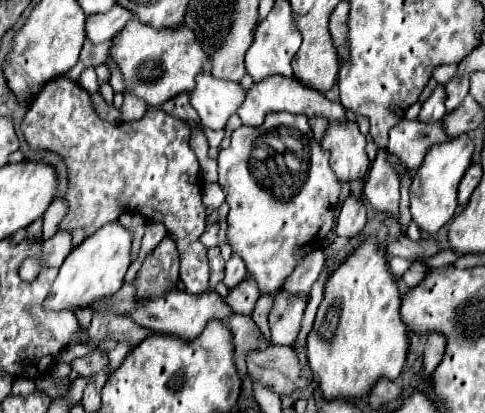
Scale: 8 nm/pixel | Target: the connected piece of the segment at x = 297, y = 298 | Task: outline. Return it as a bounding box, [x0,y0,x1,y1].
[269,288,307,346]

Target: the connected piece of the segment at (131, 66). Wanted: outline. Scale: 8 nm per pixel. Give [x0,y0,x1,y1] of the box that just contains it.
[107,18,205,108]

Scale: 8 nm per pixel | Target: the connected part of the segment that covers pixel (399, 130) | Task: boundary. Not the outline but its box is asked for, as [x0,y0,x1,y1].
[389,118,447,172]

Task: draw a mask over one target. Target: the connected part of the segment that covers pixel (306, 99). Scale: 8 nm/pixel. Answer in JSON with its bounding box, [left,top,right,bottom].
[237,76,345,128]

